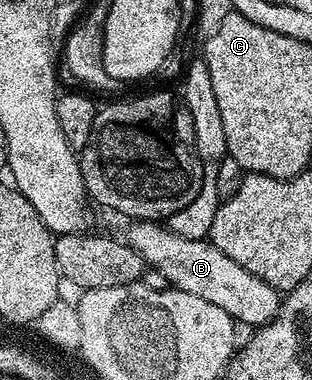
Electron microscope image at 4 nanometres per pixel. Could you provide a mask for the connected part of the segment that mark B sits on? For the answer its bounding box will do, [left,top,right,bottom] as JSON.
[125,220,281,326]

